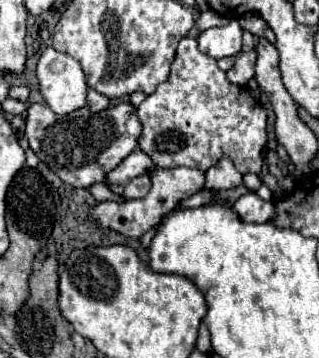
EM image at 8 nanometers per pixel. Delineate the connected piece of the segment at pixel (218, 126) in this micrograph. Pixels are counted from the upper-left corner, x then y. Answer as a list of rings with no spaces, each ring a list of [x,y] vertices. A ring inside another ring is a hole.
[[[184,37],[178,43],[168,79],[138,107],[142,123],[138,147],[154,159],[156,167],[182,165],[206,171],[226,157],[240,173],[258,175],[268,143],[268,115],[260,103],[244,101],[242,95],[244,89],[226,79],[216,59],[200,53],[194,37]]]

